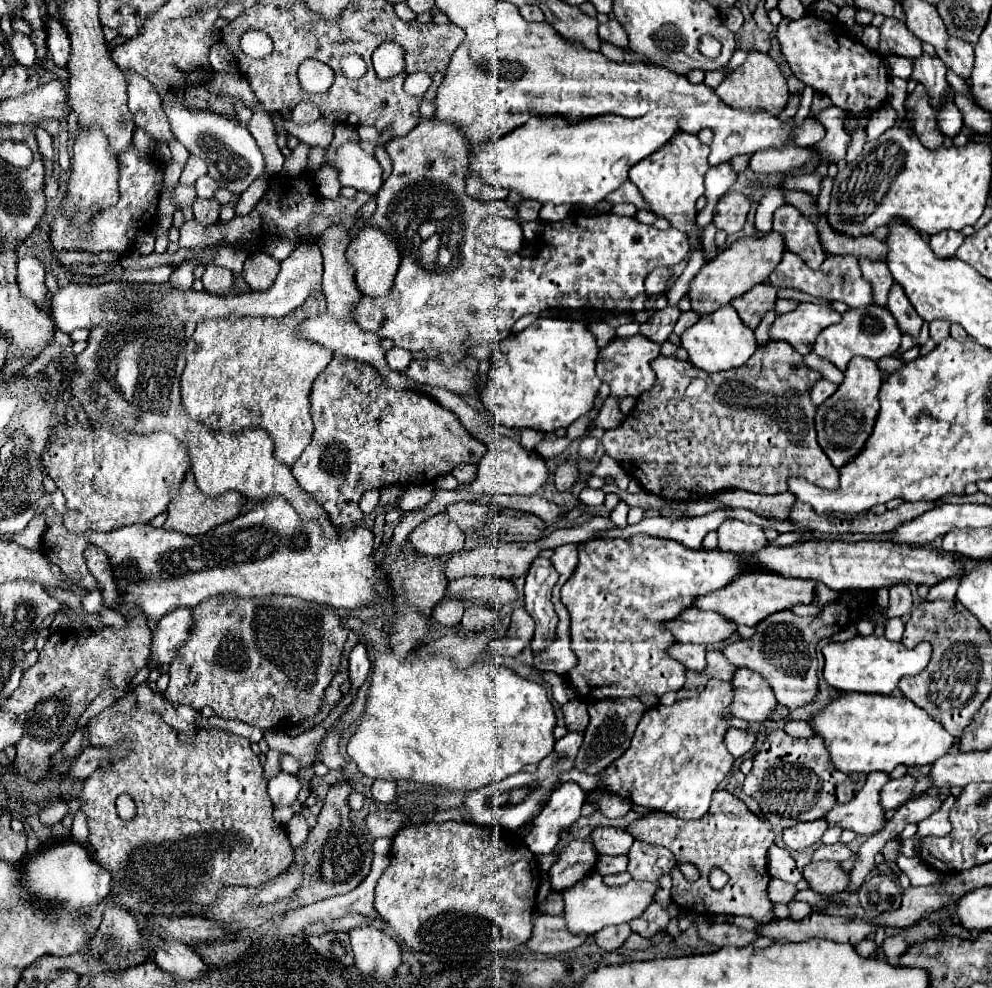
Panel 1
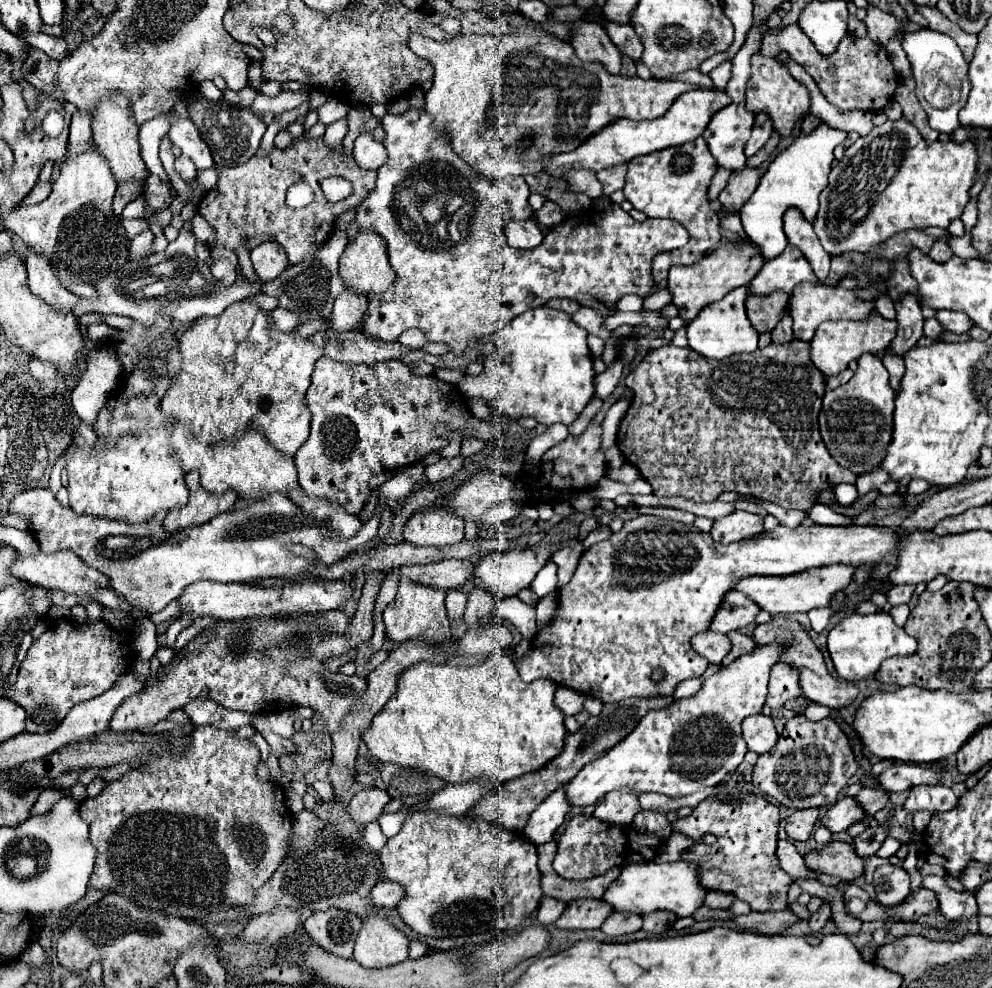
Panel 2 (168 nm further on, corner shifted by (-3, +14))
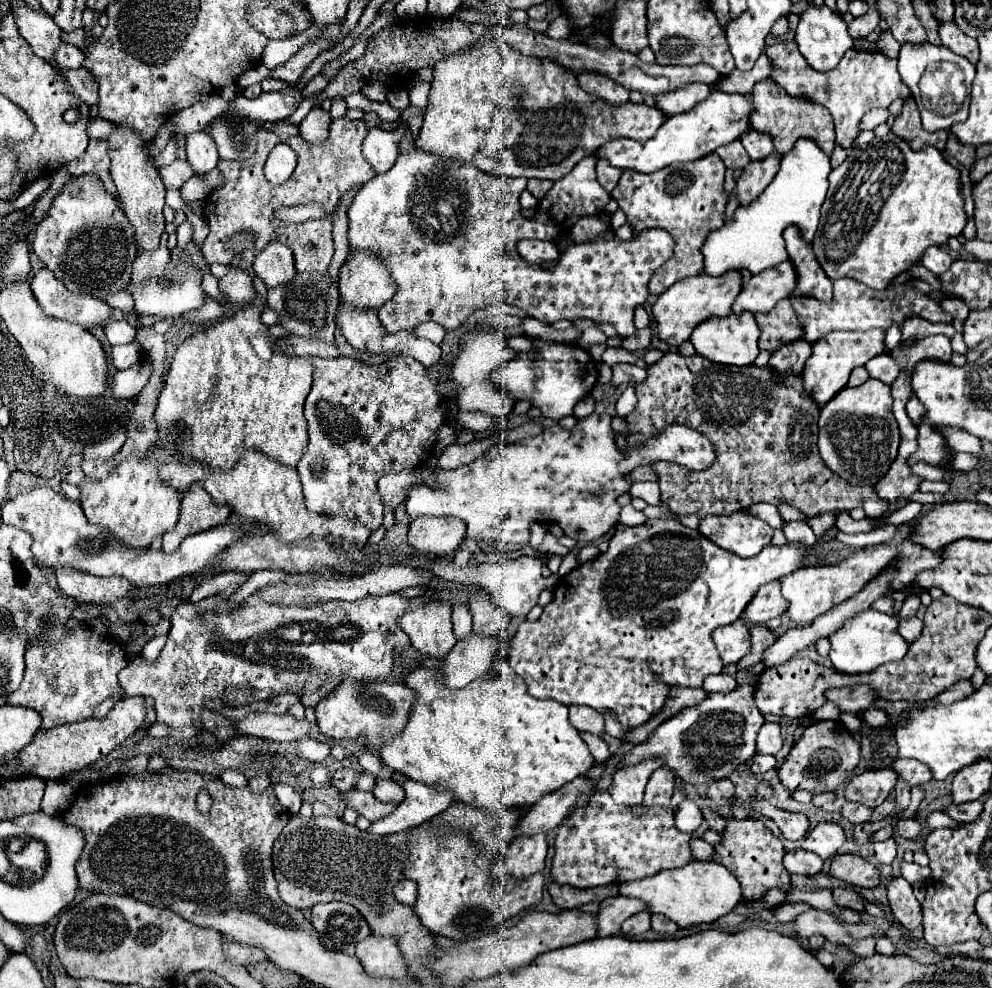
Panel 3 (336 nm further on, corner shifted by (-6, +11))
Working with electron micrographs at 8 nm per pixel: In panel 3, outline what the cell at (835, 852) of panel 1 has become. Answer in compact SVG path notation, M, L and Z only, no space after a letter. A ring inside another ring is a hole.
M899 819L897 829L899 829L899 835L907 839L915 839L923 833L923 825L917 819Z

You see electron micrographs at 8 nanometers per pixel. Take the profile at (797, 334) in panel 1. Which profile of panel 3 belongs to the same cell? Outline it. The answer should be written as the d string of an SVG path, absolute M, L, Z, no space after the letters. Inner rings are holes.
M835 279L833 281L833 299L831 301L819 301L809 295L791 295L793 311L797 313L797 319L803 325L803 339L809 343L815 343L823 335L835 329L847 329L847 331L867 331L867 329L889 329L891 323L903 325L903 319L907 315L921 315L923 319L929 319L933 323L937 321L951 321L951 315L947 315L939 303L935 303L931 297L917 289L909 289L905 285L887 287L885 291L875 291L865 287L863 283L855 279Z

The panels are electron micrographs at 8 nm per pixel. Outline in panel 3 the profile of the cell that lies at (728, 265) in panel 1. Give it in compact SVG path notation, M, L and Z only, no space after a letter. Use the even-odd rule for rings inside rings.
M727 271L719 277L701 273L701 275L693 275L689 279L683 279L671 285L663 295L659 295L657 303L653 305L653 317L657 321L657 335L669 345L681 345L683 341L691 337L693 329L707 317L727 315L741 287L743 287L743 277L739 271Z

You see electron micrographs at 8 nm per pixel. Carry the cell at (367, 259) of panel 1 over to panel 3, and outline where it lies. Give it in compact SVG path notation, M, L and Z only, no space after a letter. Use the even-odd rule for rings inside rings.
M351 251L339 273L341 299L359 309L377 309L395 295L395 281L375 253Z

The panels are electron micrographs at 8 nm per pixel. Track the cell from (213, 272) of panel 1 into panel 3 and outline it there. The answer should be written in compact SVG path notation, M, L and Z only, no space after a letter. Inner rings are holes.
M231 271L219 279L219 289L227 301L237 305L247 305L255 297L251 277L245 271Z

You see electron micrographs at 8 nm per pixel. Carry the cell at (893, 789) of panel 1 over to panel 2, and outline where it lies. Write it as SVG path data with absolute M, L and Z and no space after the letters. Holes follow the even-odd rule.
M862 788L856 794L856 800L858 800L858 804L862 804L864 812L868 816L872 816L872 814L876 814L878 810L882 810L886 806L888 794L882 788L878 788L878 790L874 790L874 788Z

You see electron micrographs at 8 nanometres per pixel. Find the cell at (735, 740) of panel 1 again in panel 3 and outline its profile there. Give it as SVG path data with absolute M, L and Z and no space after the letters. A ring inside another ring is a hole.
M763 723L763 727L757 733L757 753L761 755L775 755L783 747L781 729L779 723Z

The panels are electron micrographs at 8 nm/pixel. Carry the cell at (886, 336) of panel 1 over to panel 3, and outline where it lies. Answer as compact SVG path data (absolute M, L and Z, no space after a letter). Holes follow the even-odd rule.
M873 329L873 331L831 331L821 341L813 343L813 353L805 363L803 379L807 383L807 391L815 395L815 401L825 405L835 393L839 393L849 379L849 373L865 365L867 359L885 353L885 331Z

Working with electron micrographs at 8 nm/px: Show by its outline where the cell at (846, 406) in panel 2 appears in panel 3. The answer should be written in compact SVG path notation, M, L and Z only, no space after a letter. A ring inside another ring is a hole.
M869 377L855 389L841 389L819 417L819 453L825 465L851 485L877 485L897 457L901 435L891 411L891 389Z

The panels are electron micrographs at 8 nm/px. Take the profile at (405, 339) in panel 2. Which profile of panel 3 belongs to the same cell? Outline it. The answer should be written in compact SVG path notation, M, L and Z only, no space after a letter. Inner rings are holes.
M431 321L417 325L417 327L413 329L413 333L415 333L415 337L419 337L419 339L429 339L431 343L437 343L437 345L439 345L439 343L443 341L443 337L445 337L445 329L439 327L437 323L431 323Z

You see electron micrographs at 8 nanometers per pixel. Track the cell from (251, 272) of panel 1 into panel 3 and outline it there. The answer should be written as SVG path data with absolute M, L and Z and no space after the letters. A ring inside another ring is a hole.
M273 241L267 247L263 247L253 261L253 271L267 287L277 287L293 279L295 275L295 263L293 253L285 243Z

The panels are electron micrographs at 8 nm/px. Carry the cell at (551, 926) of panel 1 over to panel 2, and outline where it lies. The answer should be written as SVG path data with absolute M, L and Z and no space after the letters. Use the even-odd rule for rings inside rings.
M580 898L568 904L562 918L556 922L556 926L566 930L596 930L602 926L602 922L614 912L614 908L596 898Z

